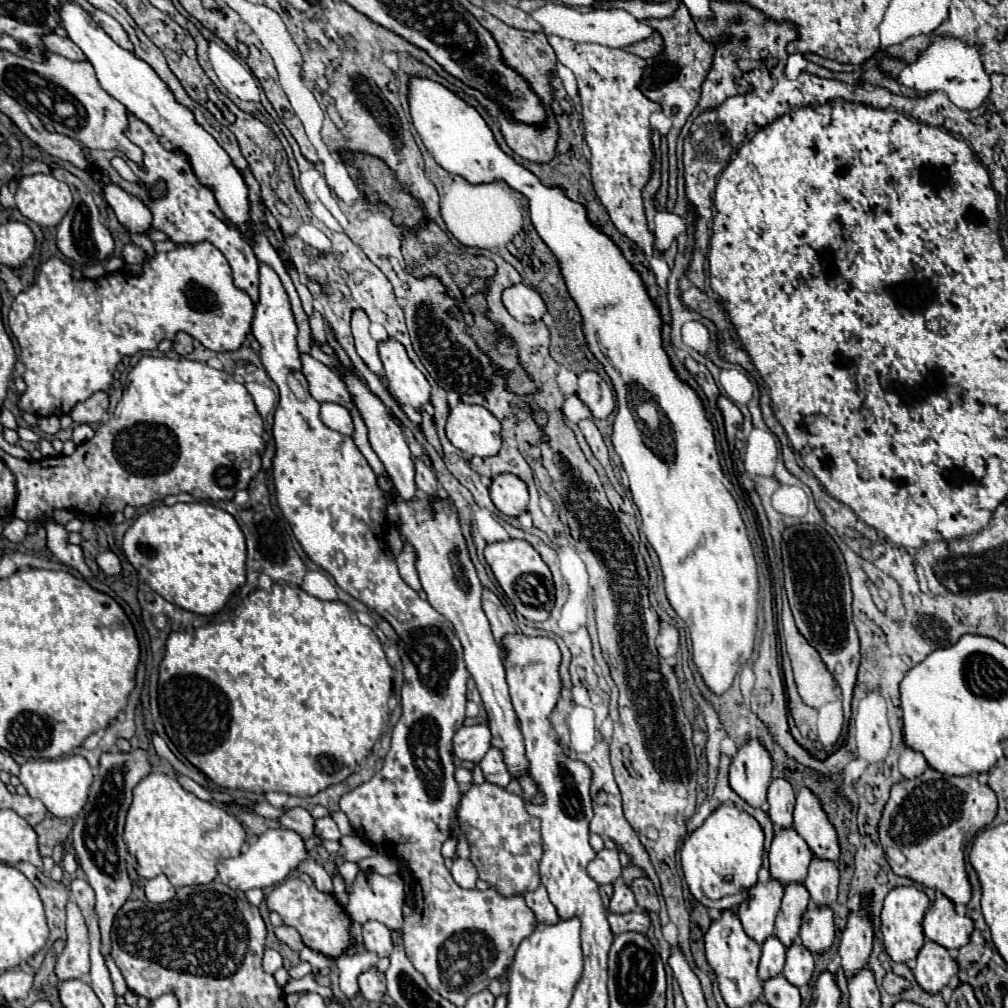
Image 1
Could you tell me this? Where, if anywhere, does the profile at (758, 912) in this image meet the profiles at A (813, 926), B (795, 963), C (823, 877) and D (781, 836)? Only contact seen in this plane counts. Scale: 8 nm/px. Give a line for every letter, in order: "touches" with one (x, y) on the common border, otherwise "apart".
A: apart
B: apart
C: apart
D: touches (778, 881)

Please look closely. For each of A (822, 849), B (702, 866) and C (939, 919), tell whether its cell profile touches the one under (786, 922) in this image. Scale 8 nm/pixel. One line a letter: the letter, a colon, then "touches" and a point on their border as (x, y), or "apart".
A: apart
B: apart
C: apart

